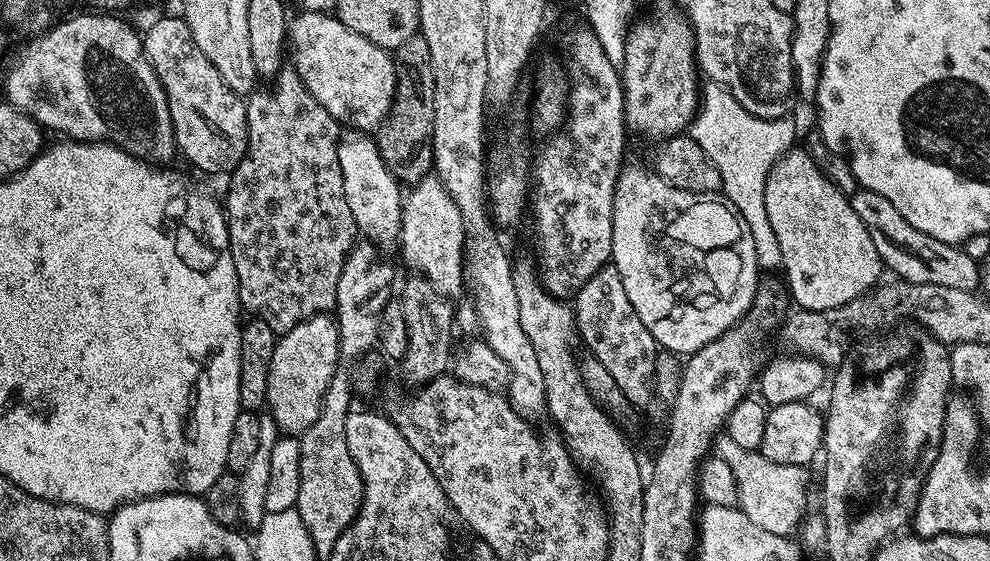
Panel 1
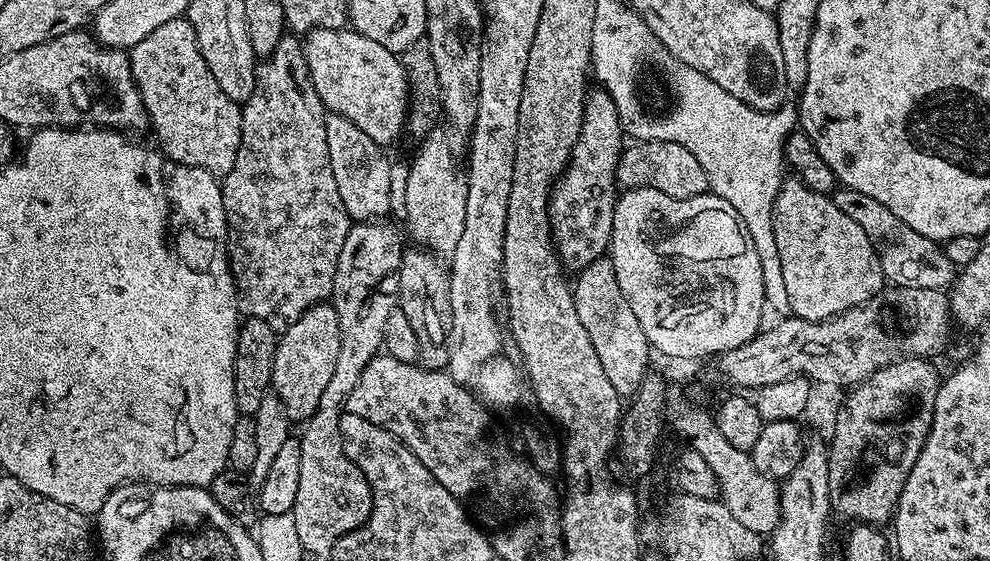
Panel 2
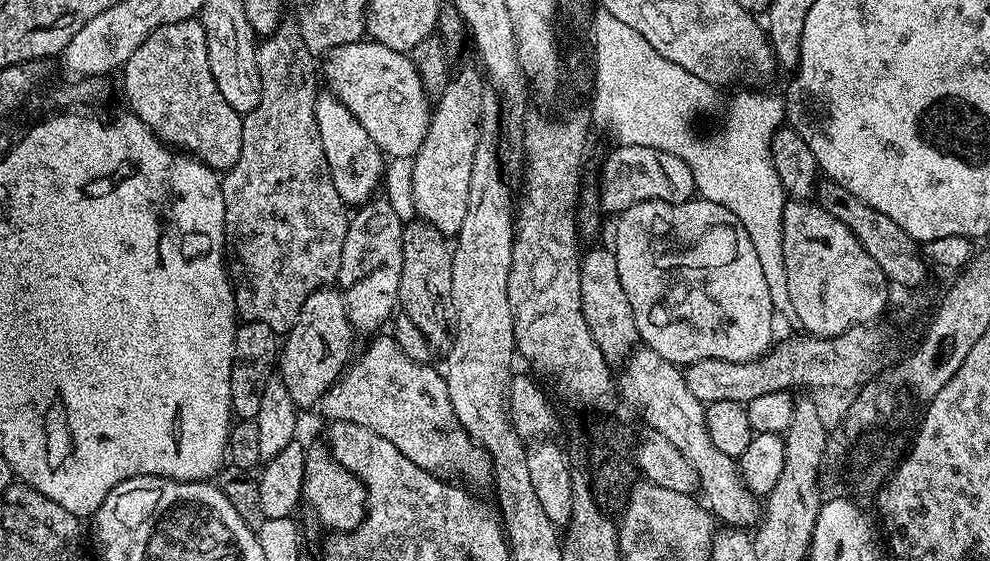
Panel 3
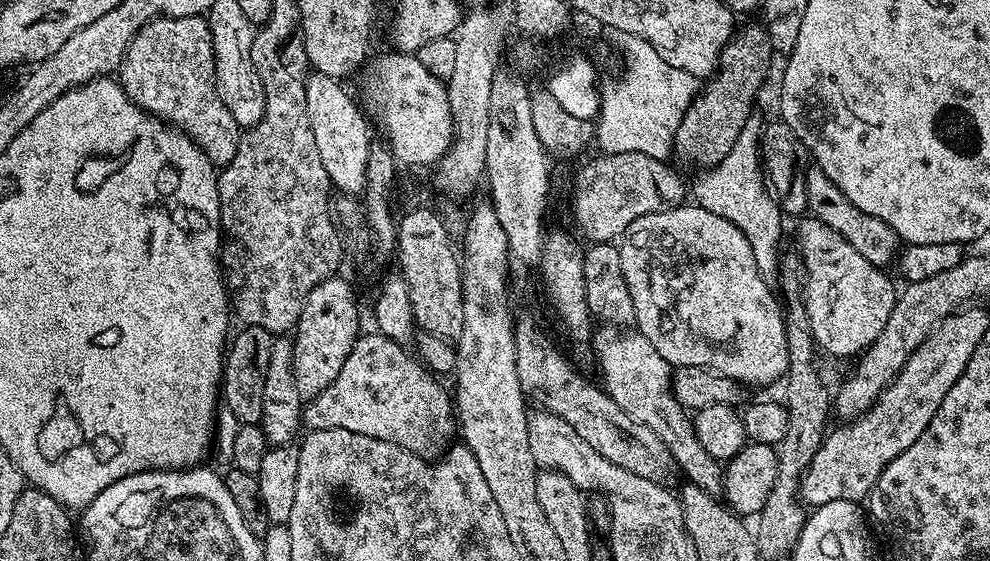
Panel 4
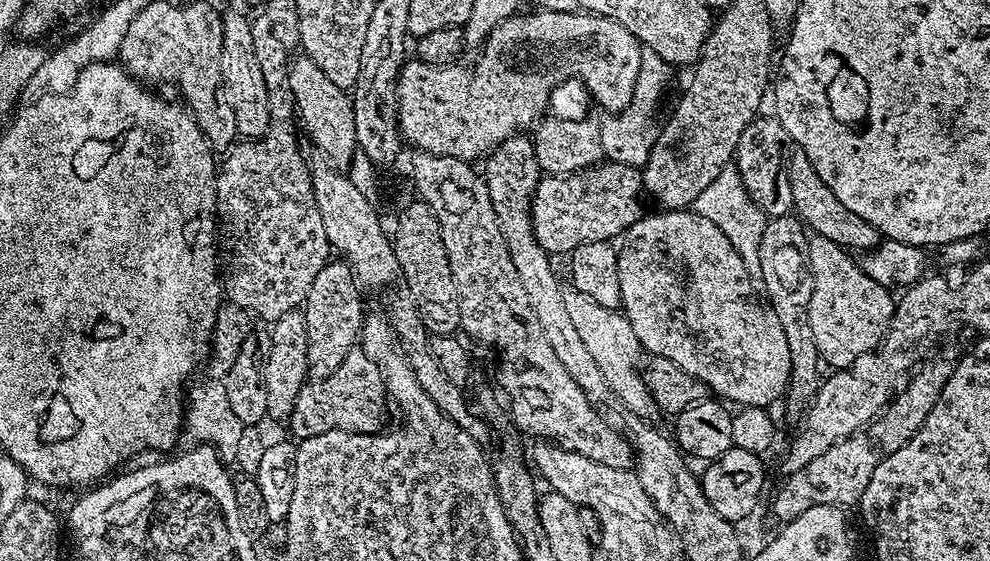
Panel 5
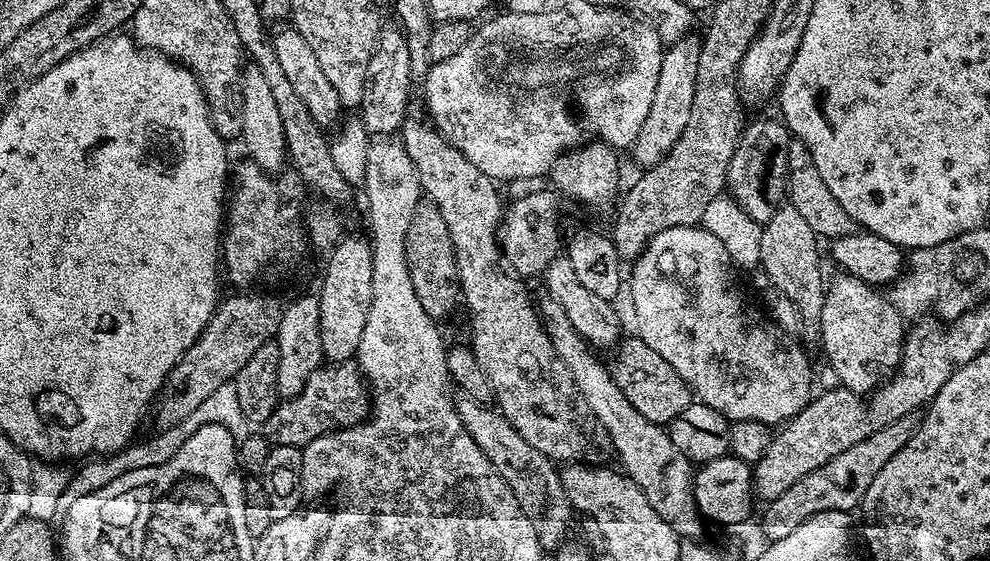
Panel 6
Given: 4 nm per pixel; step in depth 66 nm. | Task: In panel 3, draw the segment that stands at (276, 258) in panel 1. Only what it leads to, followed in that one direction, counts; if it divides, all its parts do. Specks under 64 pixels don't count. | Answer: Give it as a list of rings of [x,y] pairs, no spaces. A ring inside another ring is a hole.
[[[295,18],[281,20],[278,30],[261,39],[256,45],[256,65],[260,79],[260,97],[258,106],[243,117],[242,126],[242,154],[238,154],[238,162],[223,173],[220,189],[224,203],[224,251],[226,253],[226,267],[228,278],[232,281],[232,293],[236,299],[236,311],[245,321],[266,322],[270,330],[277,334],[286,334],[296,324],[298,314],[302,310],[302,302],[310,298],[320,288],[326,288],[337,283],[342,262],[342,242],[346,242],[346,230],[350,219],[349,209],[344,199],[334,190],[334,178],[330,178],[330,166],[326,162],[326,150],[322,150],[322,134],[318,134],[318,118],[316,117],[316,76],[318,80],[318,64],[314,61],[314,54],[306,46],[302,38],[302,30]]]

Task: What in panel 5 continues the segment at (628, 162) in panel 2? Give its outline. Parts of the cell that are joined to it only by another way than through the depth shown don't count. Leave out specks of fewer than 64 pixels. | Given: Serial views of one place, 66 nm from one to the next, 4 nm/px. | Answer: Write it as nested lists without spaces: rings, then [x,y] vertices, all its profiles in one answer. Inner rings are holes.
[[[602,162],[595,168],[574,172],[570,176],[545,175],[536,188],[536,197],[533,200],[533,228],[536,231],[536,240],[539,241],[542,250],[549,254],[571,254],[582,244],[603,240],[615,241],[623,237],[634,221],[640,219],[640,192],[642,196],[642,172],[634,165]]]

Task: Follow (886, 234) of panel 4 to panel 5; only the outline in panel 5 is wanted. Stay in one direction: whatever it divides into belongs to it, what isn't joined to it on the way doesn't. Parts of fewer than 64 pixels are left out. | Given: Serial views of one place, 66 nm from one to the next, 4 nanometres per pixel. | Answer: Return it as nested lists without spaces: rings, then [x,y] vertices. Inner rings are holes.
[[[799,150],[793,151],[790,170],[790,184],[794,190],[792,207],[795,215],[815,235],[830,238],[830,242],[840,245],[845,250],[851,250],[853,253],[857,252],[856,254],[870,252],[873,248],[879,247],[882,239],[879,230],[870,226],[870,222],[866,222],[866,218],[858,218],[858,214],[854,214],[854,210],[846,210],[846,206],[842,206],[842,202],[838,202],[838,198],[834,198],[834,190],[830,190],[830,186],[826,186],[826,182],[822,182],[822,178],[818,178],[818,170],[814,170],[806,153]]]

